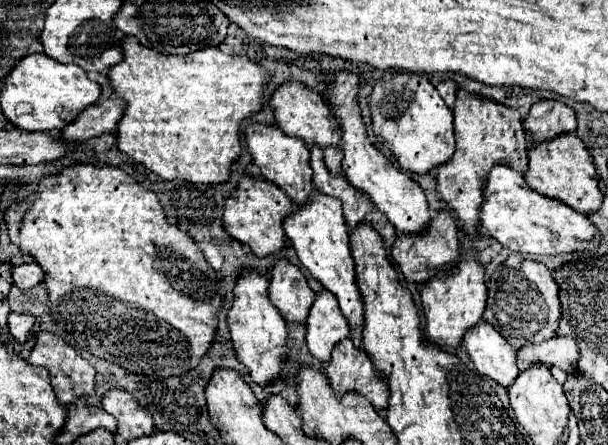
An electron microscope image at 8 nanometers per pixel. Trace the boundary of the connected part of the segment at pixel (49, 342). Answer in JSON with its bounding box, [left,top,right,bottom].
[28,333,94,405]

